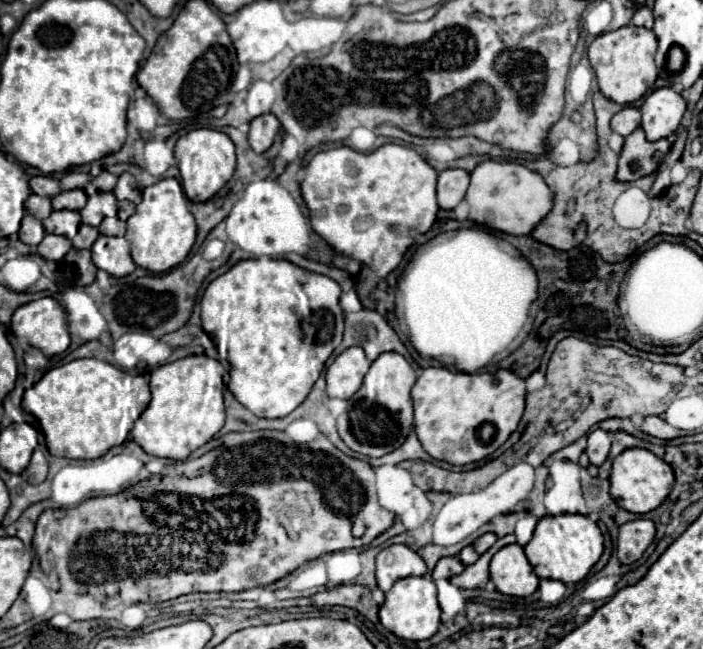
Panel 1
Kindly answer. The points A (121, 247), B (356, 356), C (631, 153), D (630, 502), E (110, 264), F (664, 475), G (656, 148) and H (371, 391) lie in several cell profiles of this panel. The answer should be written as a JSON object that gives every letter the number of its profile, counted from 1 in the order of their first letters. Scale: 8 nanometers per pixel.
{"A":1,"B":2,"C":3,"D":4,"E":1,"F":4,"G":3,"H":5}

